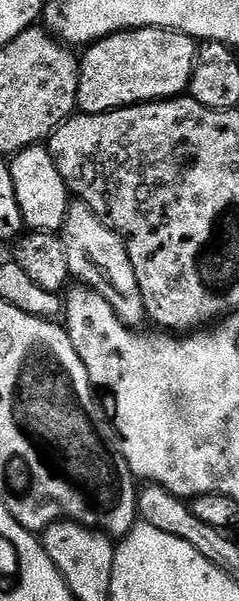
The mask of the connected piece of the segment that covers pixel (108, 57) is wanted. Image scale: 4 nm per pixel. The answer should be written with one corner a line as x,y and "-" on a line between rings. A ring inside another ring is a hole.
140,26
99,38
87,50
80,58
78,104
87,114
103,114
121,106
185,95
198,67
200,46
185,30

